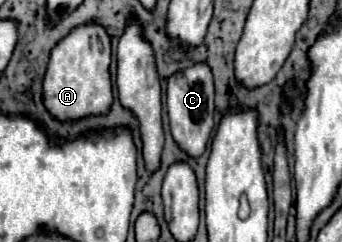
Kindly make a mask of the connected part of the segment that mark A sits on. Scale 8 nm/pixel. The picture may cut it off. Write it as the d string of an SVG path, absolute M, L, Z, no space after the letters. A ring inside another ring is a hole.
M90 20L74 26L50 54L46 78L44 78L44 104L58 120L78 120L88 114L104 114L112 104L112 80L110 80L110 34L108 30Z

